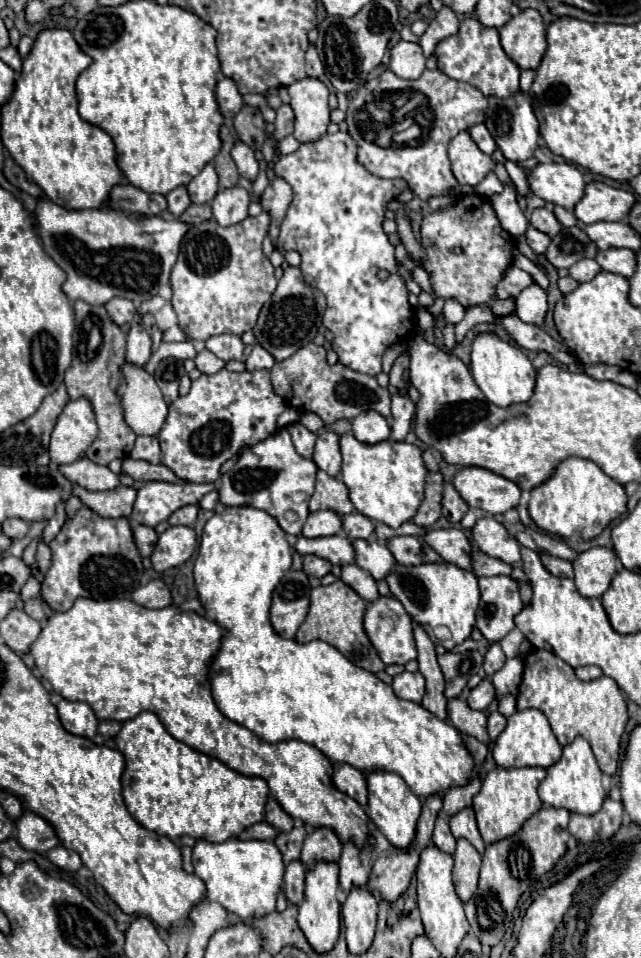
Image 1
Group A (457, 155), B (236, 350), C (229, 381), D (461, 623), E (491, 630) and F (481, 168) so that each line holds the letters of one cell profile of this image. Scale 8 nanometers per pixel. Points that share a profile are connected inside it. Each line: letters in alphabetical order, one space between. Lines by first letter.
A F
B
C
D
E

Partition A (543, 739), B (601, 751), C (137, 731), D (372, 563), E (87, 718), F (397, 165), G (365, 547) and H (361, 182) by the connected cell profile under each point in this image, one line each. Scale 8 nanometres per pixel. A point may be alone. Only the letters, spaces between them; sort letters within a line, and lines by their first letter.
A
B
C
D G
E
F
H

